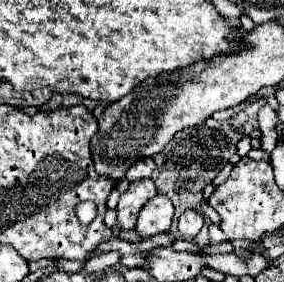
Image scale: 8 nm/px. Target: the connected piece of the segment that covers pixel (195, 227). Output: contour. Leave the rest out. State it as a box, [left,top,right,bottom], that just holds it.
[178,209,204,239]

